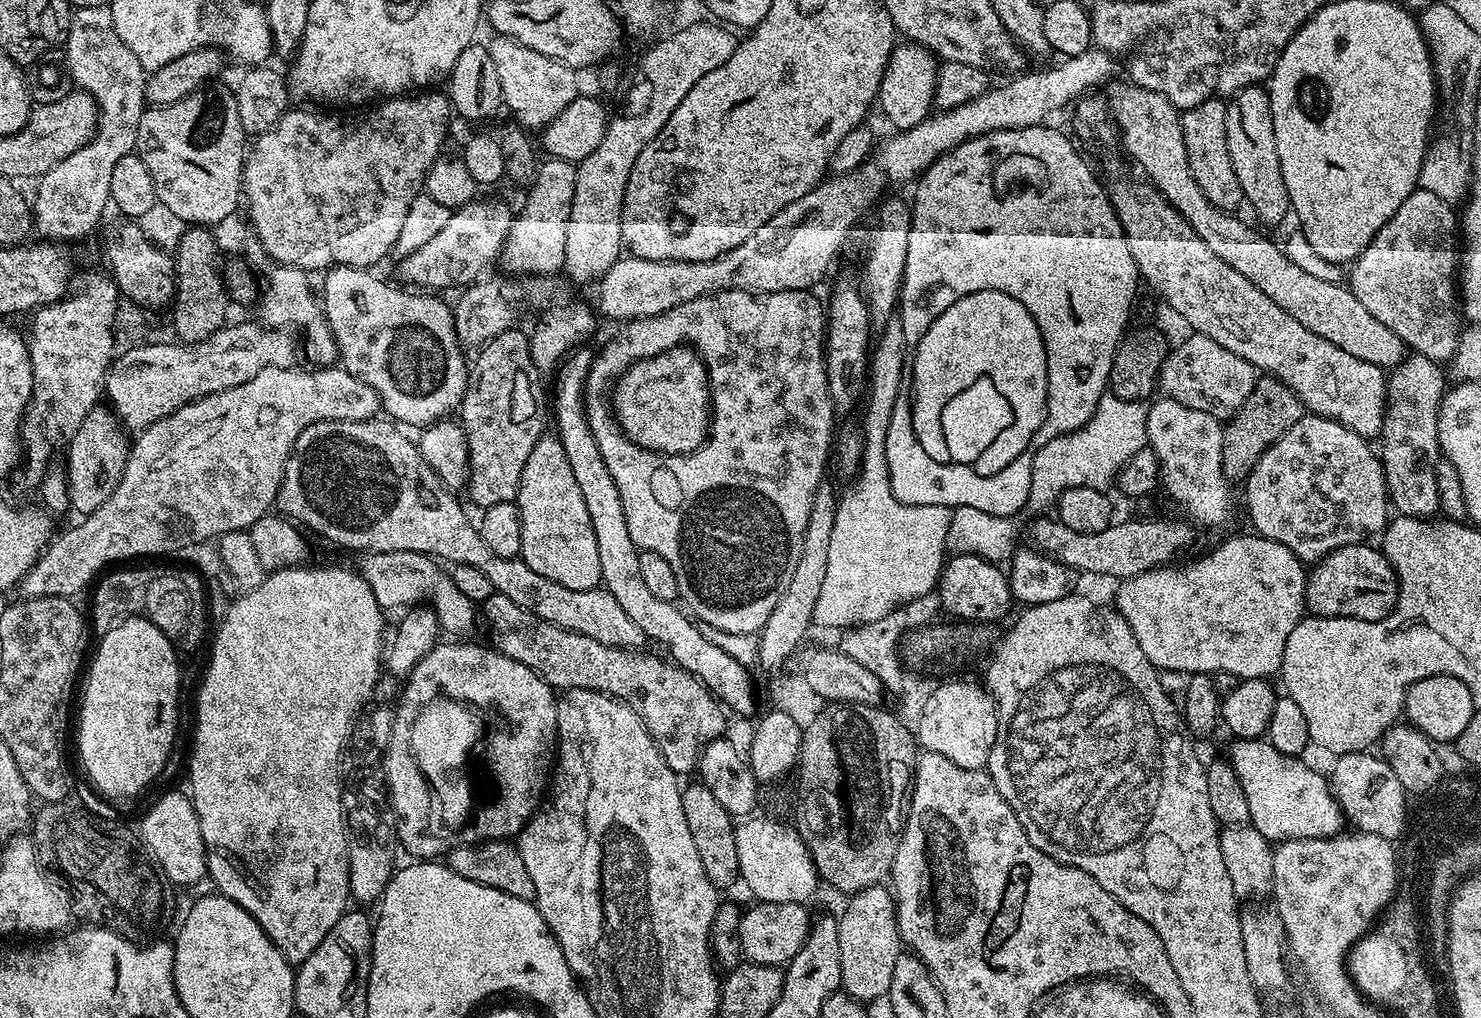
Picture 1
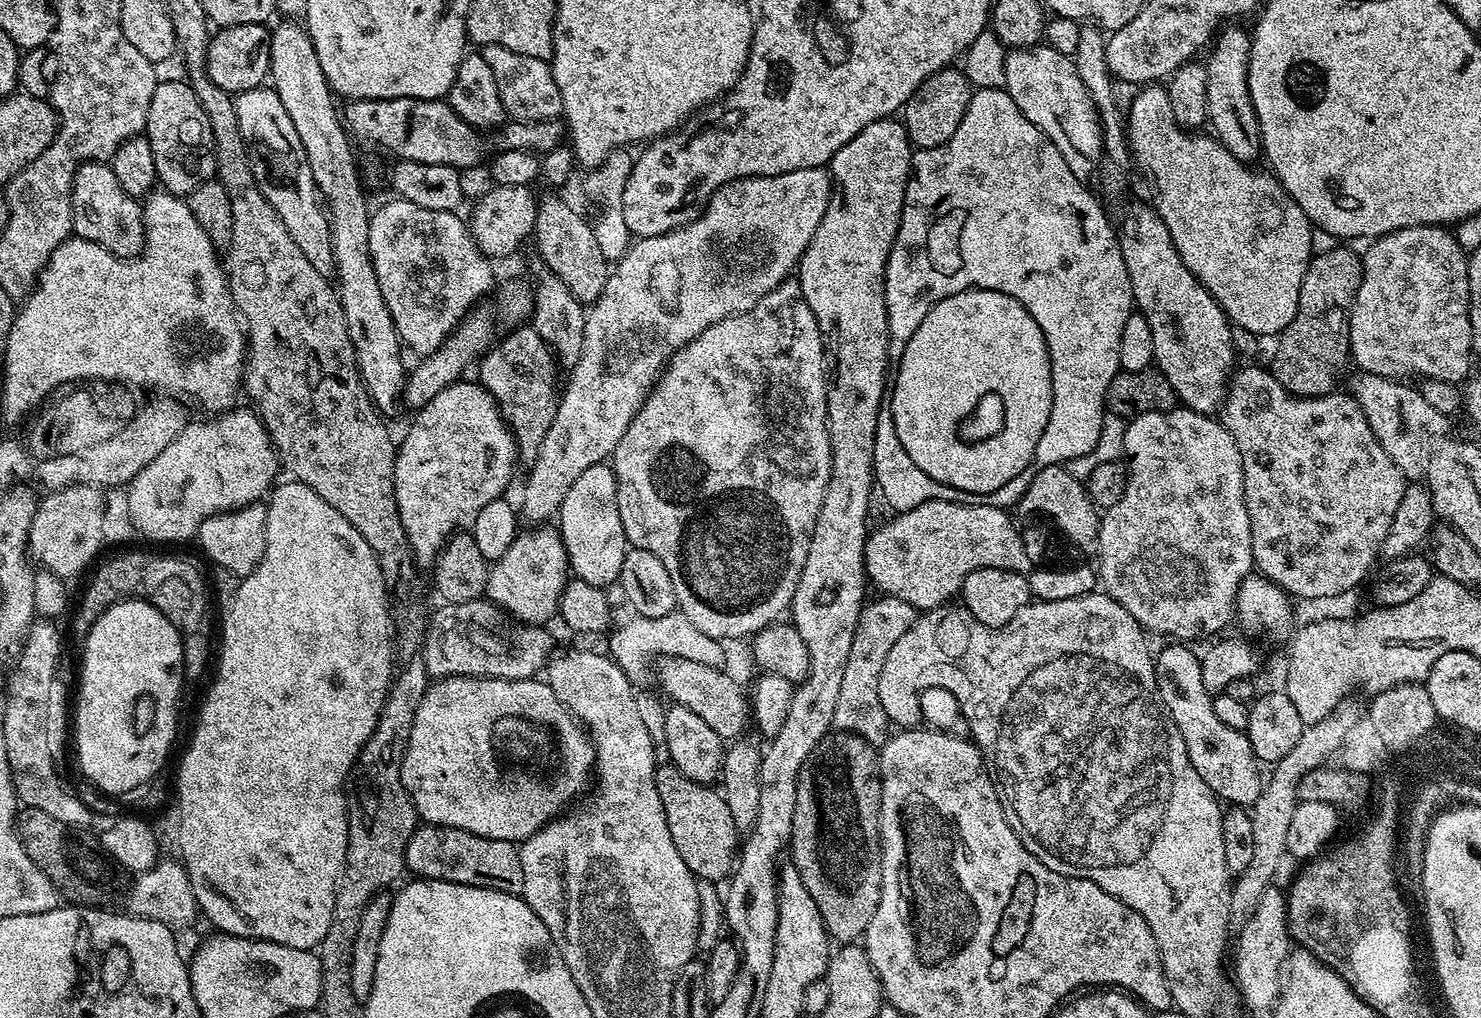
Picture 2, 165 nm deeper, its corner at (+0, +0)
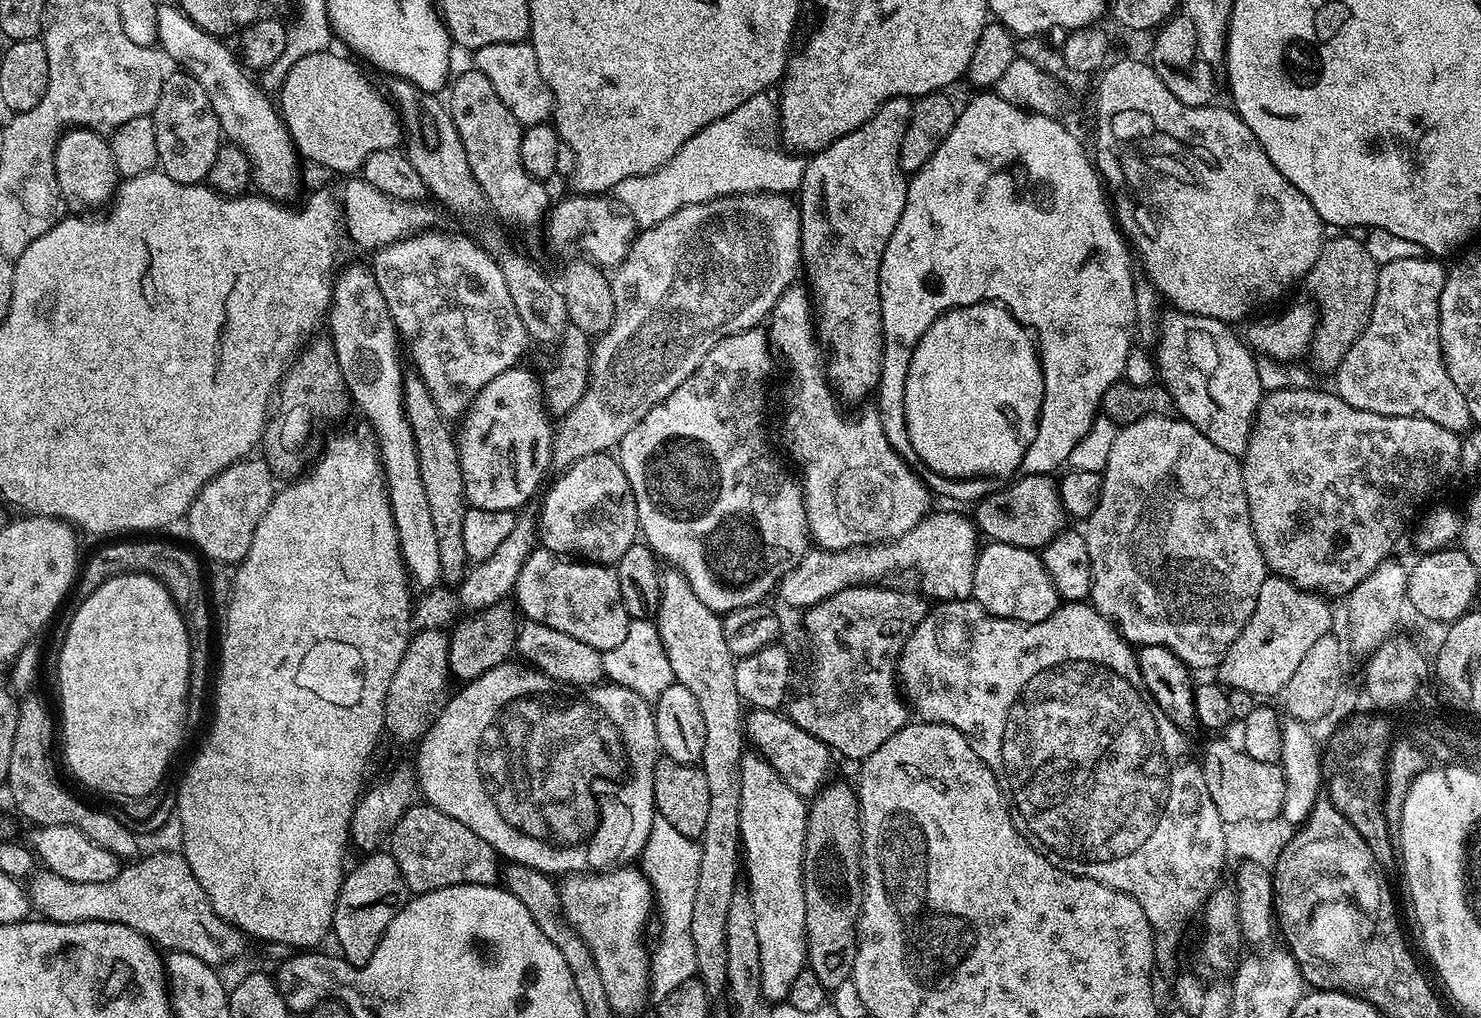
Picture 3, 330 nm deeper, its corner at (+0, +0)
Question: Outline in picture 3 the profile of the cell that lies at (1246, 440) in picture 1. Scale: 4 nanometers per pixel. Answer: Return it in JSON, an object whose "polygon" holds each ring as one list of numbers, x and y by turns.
{"polygon":[[1336,234,1333,240,1332,237,1325,239,1318,262,1314,262,1306,277,1306,285,1312,291,1311,299,1318,309,1310,357,1318,371,1328,374,1335,373,1342,358,1346,358,1346,350,1350,350,1362,330,1366,330,1378,290,1379,267,1370,258,1365,241,1352,236,1355,235]]}

